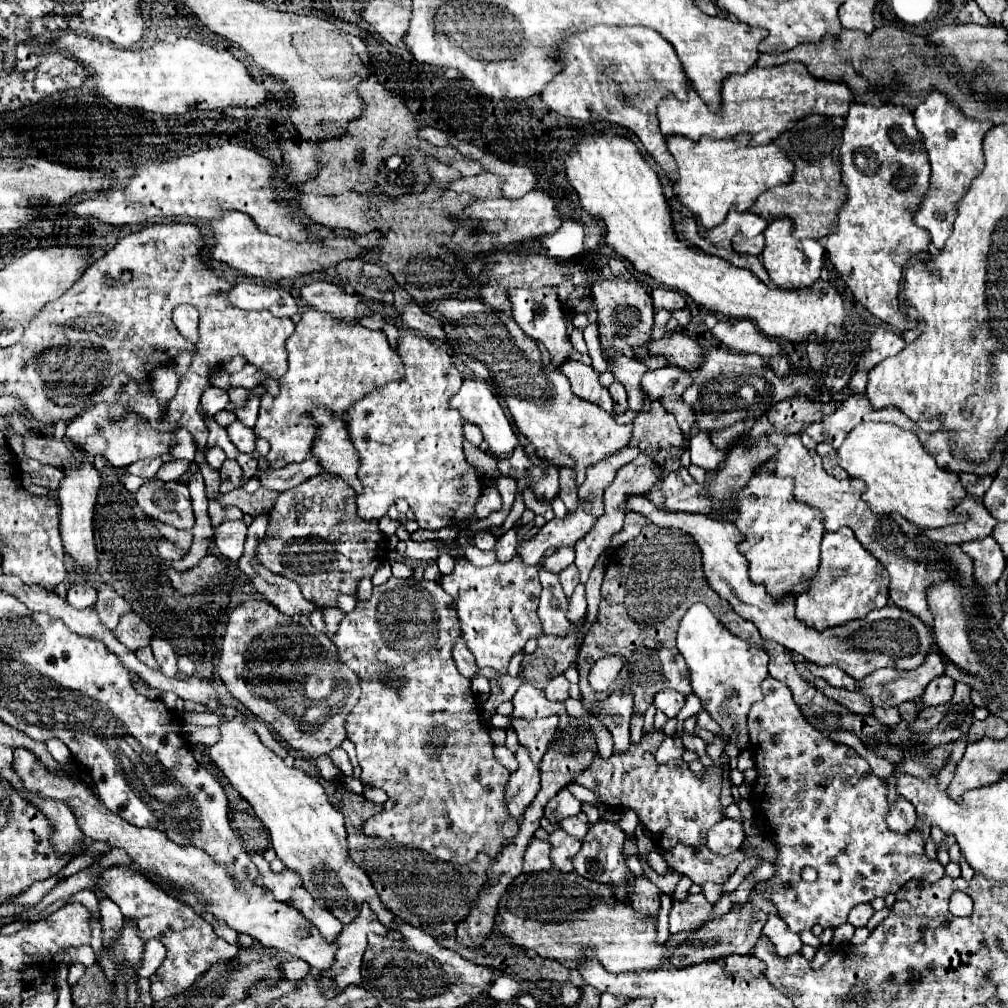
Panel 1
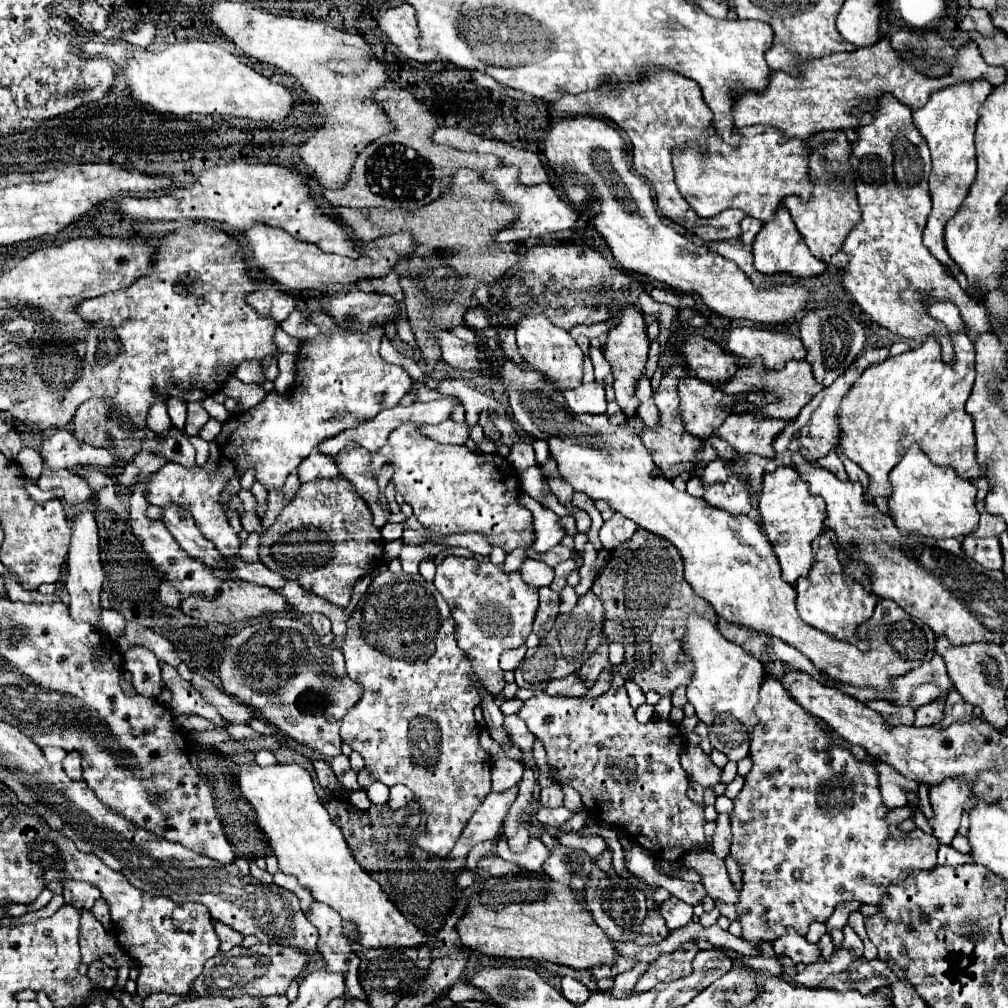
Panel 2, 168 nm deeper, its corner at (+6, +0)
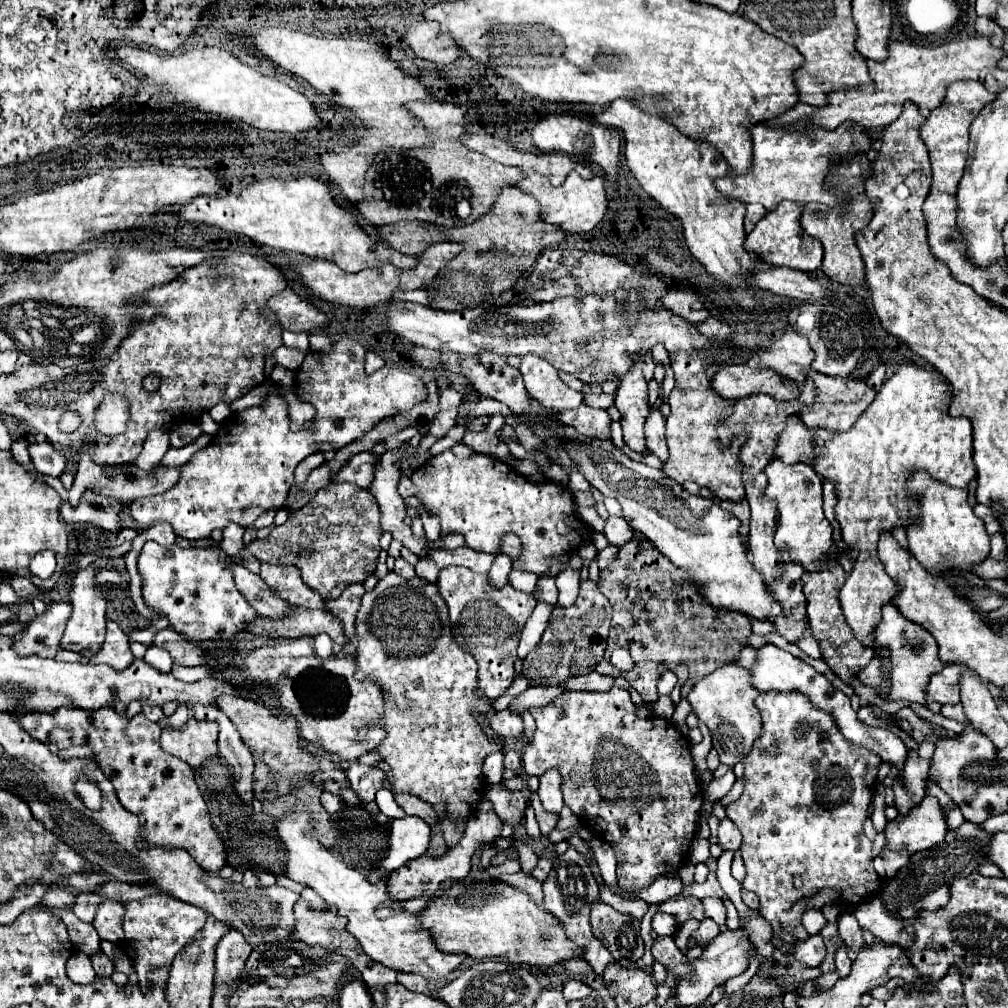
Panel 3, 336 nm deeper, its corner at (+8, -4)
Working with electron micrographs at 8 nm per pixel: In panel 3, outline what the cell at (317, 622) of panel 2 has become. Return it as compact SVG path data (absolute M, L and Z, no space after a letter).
M319 634L319 636L315 636L313 638L313 644L315 644L315 652L321 656L321 658L327 658L327 656L331 656L333 652L331 652L331 638L327 636L327 634Z

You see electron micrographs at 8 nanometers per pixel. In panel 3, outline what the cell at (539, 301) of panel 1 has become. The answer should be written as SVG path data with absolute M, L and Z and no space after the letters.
M527 354L521 358L519 372L523 374L529 396L539 400L545 408L559 412L577 408L583 402L583 394L569 388L559 378L559 372L553 368L553 364L535 354Z

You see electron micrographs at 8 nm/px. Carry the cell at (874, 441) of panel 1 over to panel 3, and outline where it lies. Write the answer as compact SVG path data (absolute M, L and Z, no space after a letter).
M915 470L907 478L907 492L913 498L917 508L917 518L911 522L905 532L909 540L911 554L923 564L929 572L961 568L971 570L981 562L989 552L989 536L985 532L985 522L973 514L973 508L967 504L967 490L947 486L929 476L925 470Z

